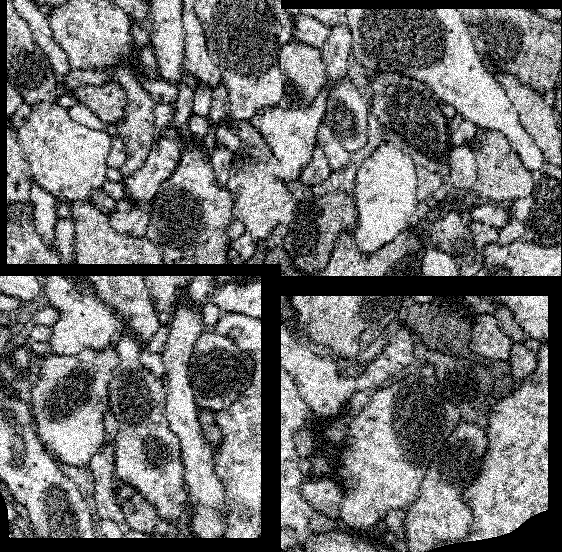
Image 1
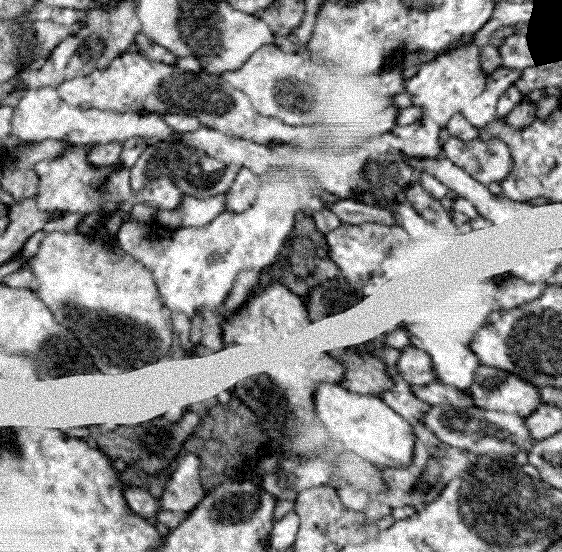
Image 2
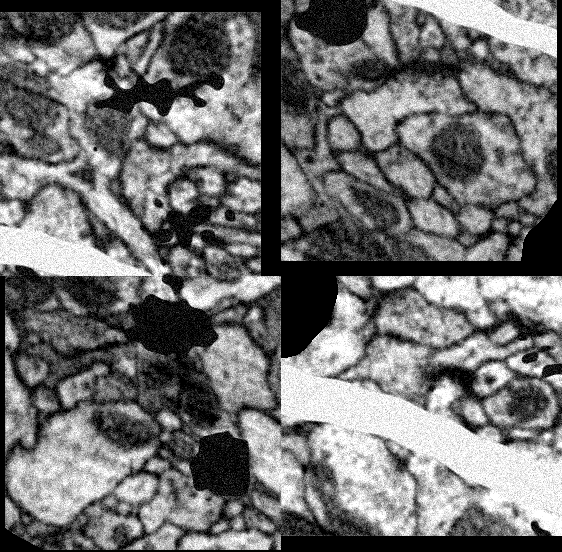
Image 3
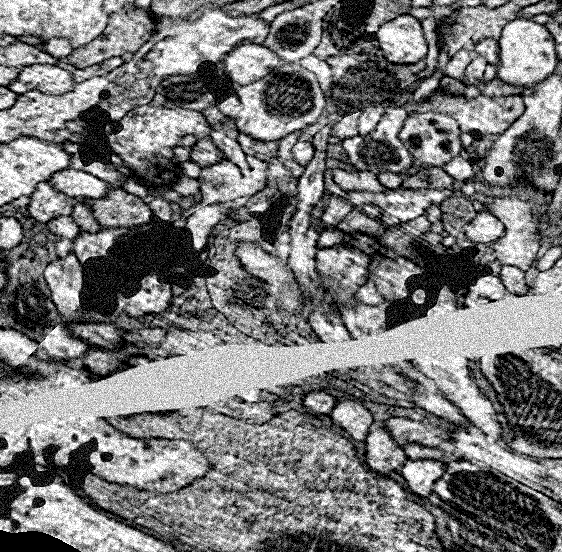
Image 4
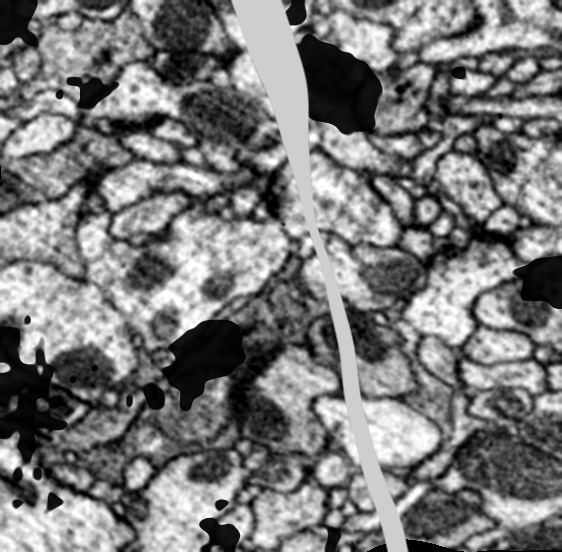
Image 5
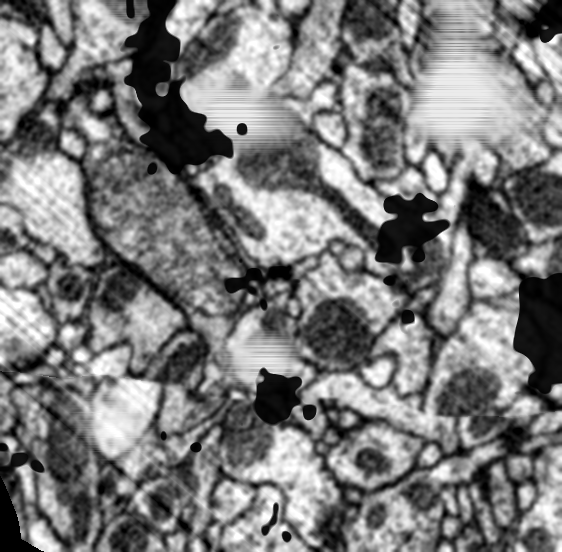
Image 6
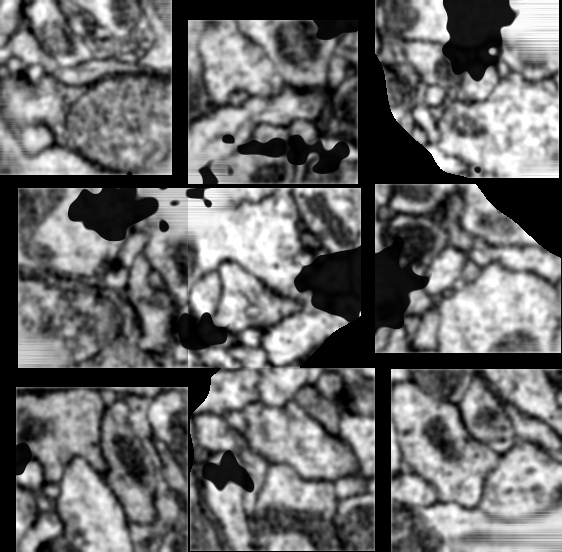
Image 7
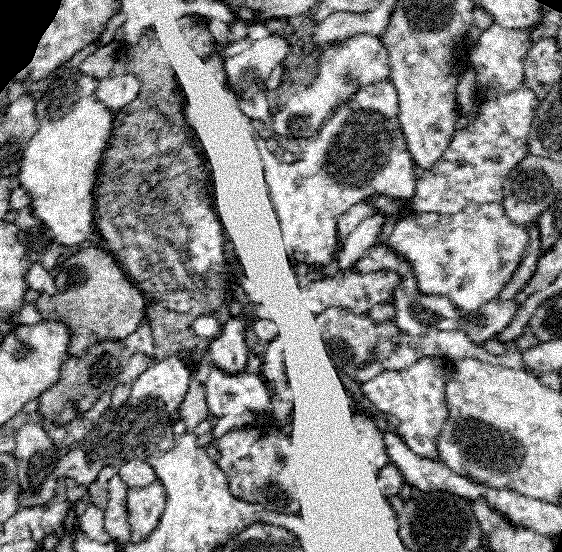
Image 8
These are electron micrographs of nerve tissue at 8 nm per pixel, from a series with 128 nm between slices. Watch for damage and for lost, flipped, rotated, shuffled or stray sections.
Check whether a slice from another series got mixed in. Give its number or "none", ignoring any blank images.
4

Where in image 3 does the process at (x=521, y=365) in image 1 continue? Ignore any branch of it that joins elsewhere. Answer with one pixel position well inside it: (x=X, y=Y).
(x=33, y=373)

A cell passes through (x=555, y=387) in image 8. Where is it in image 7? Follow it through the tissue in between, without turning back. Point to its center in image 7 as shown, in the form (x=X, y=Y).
(x=471, y=271)

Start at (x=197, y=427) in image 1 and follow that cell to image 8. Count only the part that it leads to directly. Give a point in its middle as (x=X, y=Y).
(x=543, y=64)

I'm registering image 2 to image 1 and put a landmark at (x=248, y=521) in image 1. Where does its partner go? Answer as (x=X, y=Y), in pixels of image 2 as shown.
(x=22, y=153)

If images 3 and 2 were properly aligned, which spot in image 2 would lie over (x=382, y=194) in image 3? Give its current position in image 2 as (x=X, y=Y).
(x=503, y=419)

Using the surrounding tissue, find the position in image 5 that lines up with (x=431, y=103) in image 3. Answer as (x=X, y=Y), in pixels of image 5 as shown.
(x=481, y=280)

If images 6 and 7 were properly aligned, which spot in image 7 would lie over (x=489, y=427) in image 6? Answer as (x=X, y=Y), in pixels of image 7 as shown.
(x=316, y=73)

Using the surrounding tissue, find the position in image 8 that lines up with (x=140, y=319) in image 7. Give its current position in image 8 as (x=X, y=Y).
(x=221, y=329)

